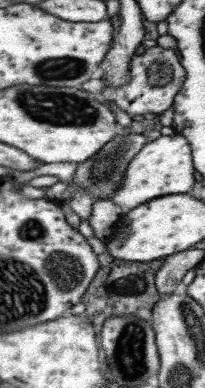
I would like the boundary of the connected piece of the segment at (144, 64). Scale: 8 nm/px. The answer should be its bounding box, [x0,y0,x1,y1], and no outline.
[103,45,185,117]

